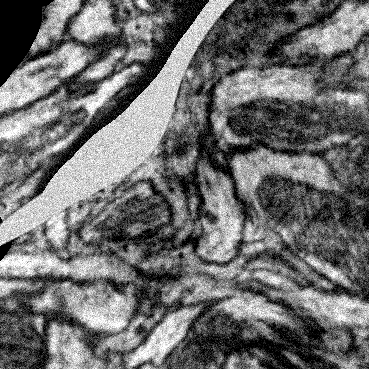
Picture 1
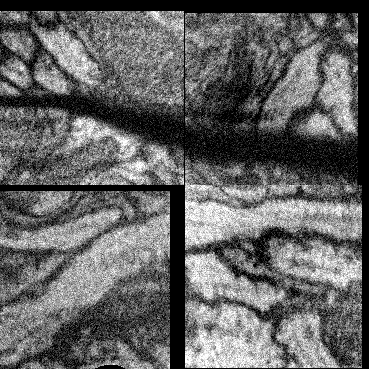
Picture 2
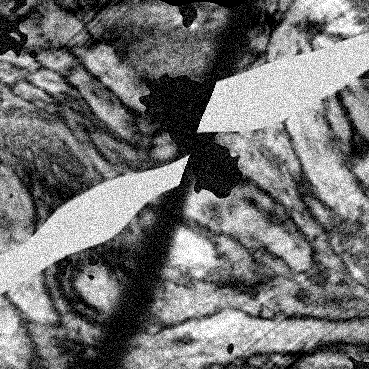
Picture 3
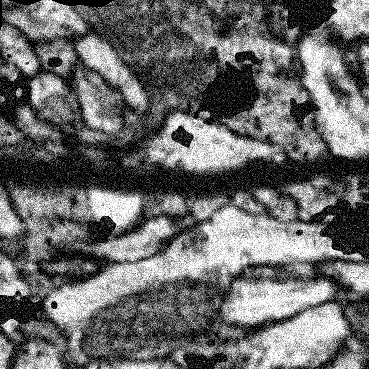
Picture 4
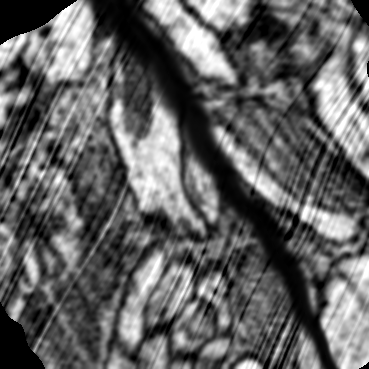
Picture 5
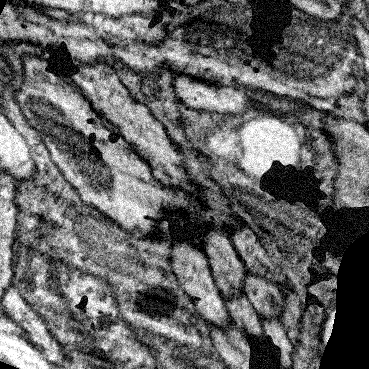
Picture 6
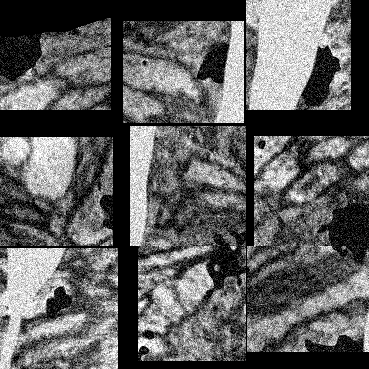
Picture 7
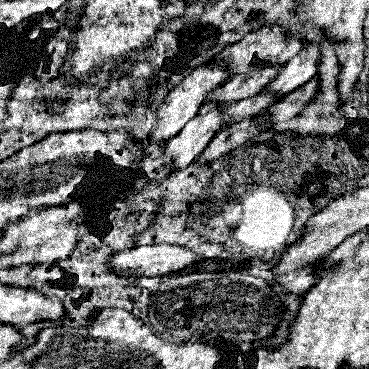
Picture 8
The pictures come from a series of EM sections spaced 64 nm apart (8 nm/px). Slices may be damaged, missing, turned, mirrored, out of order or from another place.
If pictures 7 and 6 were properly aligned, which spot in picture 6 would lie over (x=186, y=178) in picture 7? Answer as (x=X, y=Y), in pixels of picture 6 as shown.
(x=168, y=72)

